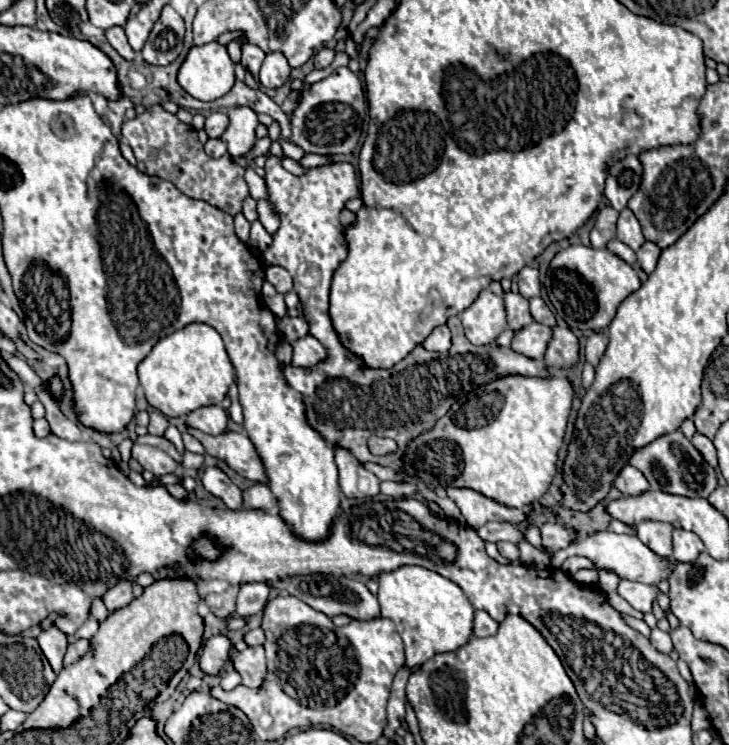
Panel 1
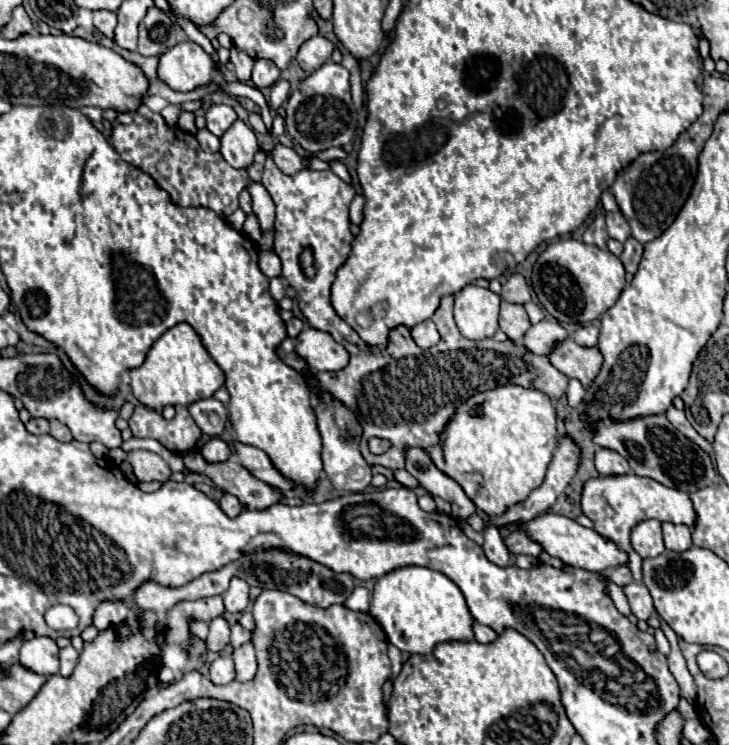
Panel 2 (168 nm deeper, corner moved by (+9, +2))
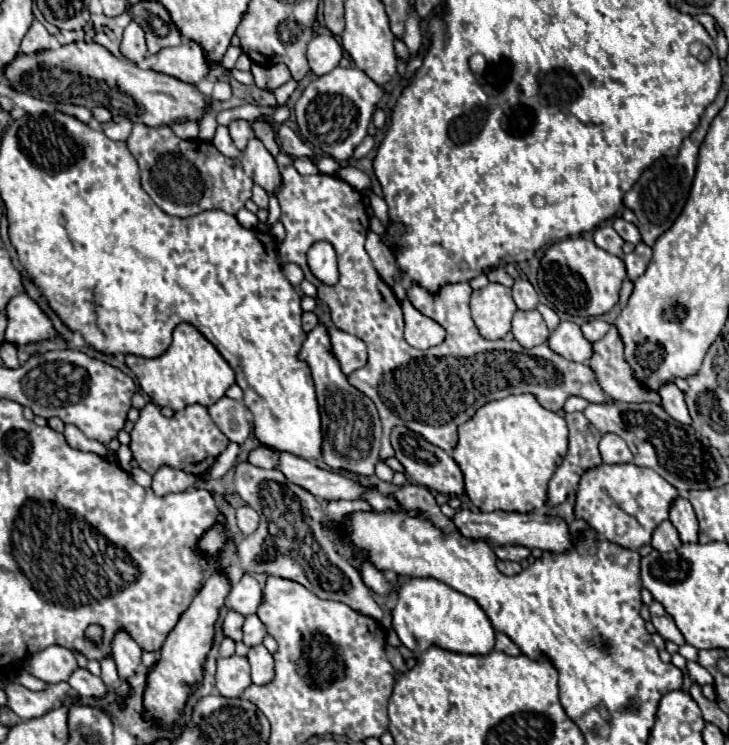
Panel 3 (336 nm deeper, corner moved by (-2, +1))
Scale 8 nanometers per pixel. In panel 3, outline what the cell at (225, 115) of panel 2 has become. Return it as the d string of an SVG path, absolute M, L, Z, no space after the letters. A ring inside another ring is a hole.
M232 121L232 123L228 125L228 129L230 129L230 137L232 137L232 141L236 143L236 147L238 147L240 151L244 151L248 139L252 137L252 127L250 127L250 123L248 123L248 121Z

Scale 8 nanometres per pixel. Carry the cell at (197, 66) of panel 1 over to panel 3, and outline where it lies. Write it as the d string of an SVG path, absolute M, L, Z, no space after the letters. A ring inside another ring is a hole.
M182 39L178 47L160 49L156 53L156 63L152 69L164 75L172 75L184 83L198 83L208 75L210 65L198 43Z

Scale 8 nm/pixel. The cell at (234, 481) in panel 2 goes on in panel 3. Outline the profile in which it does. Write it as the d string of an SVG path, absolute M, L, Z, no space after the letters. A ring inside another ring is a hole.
M250 463L236 465L236 493L258 511L260 527L236 545L236 553L224 553L220 569L226 571L232 583L238 583L242 573L276 575L302 583L322 599L342 601L362 615L382 619L384 613L372 599L358 571L334 549L332 539L324 527L326 519L322 501L318 497L314 497L310 491L304 491L302 487L296 487L294 483L288 483L282 471L260 469Z

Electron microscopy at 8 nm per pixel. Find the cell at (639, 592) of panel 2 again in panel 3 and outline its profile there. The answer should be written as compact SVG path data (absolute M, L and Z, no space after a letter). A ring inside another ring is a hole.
M654 601L650 605L650 615L652 615L652 625L656 627L656 631L662 639L672 641L676 645L684 645L684 637L678 631L678 627L674 625L674 619L670 619L670 615L664 611L664 607L658 601Z

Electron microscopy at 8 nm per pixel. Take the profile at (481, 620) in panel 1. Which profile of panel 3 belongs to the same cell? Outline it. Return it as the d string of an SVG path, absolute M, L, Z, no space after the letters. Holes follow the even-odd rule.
M496 633L496 649L504 651L504 653L508 653L512 657L522 655L522 651L516 647L516 643L512 643L512 639L508 635L504 635L504 633Z

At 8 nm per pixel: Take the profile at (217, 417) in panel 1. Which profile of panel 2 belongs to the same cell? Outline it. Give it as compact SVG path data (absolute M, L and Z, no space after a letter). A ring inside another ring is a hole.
M215 398L193 402L189 406L189 414L195 420L195 424L209 436L219 436L227 422L227 410Z

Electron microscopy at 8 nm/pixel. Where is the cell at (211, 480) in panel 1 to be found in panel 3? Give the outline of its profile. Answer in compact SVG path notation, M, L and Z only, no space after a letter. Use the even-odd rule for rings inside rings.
M238 507L236 519L238 519L238 527L244 535L254 533L256 527L258 527L258 513L252 507Z

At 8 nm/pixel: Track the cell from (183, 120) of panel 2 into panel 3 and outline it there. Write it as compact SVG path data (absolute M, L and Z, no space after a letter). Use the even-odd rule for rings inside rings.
M206 113L206 115L198 121L198 125L200 125L200 139L212 141L214 131L216 131L216 127L218 127L218 123L216 123L216 119L214 119L214 113Z

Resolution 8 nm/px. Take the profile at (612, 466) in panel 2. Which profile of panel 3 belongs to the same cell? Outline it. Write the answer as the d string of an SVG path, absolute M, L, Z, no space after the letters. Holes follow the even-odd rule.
M612 433L602 435L600 453L602 453L604 463L630 463L632 461L632 453L630 453L628 445L624 443L624 439L620 439L618 435L612 435Z

